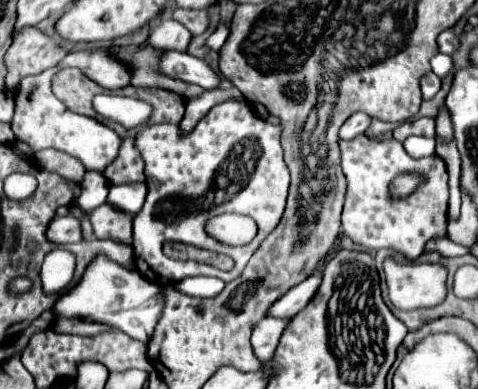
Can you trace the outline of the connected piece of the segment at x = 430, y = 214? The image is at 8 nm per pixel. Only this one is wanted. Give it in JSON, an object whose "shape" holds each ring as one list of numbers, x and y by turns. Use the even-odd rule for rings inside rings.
{"shape":[[365,134,353,138,351,142,339,140,339,146,341,146,341,167,349,182,343,206,343,232,355,244,371,250,381,248,399,250,407,258,415,260,423,252,427,240,435,236,435,230,441,232,441,238,447,238,449,176,445,162,437,154,415,160,405,152,401,142,375,140,367,138],[403,170,425,172,429,180,410,196,401,200,393,199,389,196,389,184],[385,204,389,204,389,212,385,212],[393,220,397,223,393,223]]}

